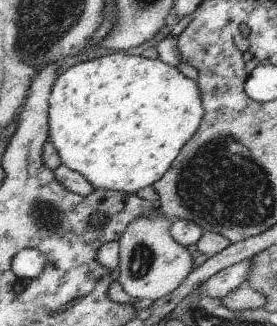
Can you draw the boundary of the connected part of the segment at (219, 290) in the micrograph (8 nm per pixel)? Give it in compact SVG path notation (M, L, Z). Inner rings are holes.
M251 256L250 259L244 259L242 262L218 271L201 284L199 292L211 299L222 300L229 292L236 290L244 282L252 259Z

